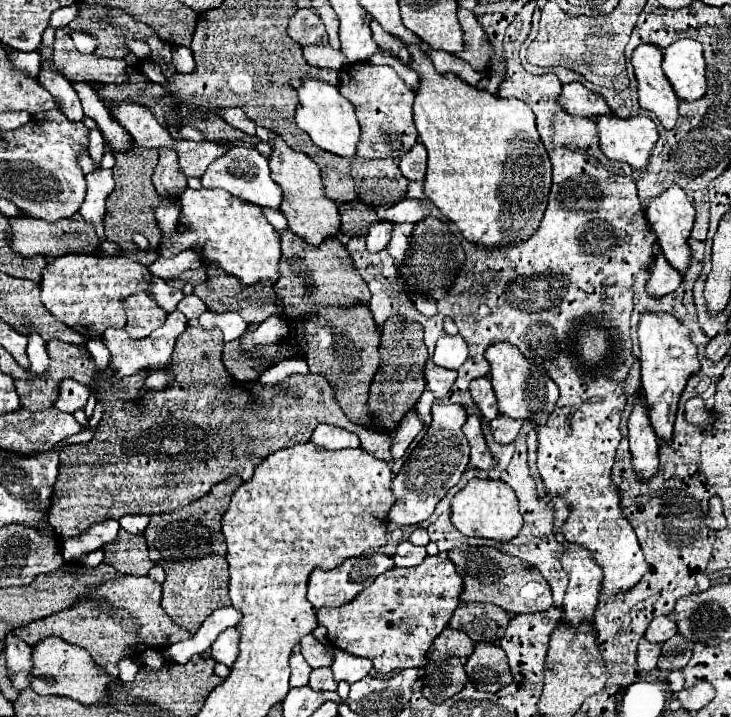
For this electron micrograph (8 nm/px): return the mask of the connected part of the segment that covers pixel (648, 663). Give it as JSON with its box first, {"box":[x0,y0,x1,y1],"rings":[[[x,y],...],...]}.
{"box":[637,639,661,671],"rings":[[[647,639],[639,641],[637,649],[637,665],[641,671],[653,671],[657,667],[657,657],[661,653],[661,647],[655,643],[649,643]]]}

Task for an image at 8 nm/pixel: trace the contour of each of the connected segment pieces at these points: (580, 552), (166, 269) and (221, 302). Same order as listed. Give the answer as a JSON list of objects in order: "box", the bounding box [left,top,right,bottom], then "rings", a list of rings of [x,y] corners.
[{"box":[557,543,603,625],"rings":[[[563,543],[563,551],[557,553],[563,571],[569,577],[569,587],[563,599],[563,611],[567,623],[579,625],[579,621],[593,621],[593,611],[599,601],[603,573],[595,557],[579,543]]]},{"box":[149,251,201,281],"rings":[[[181,251],[173,257],[165,257],[163,253],[157,253],[155,263],[149,265],[149,271],[153,271],[165,281],[173,281],[187,269],[199,269],[199,267],[201,267],[201,259],[197,257],[195,251]]]},{"box":[195,263,279,323],"rings":[[[209,263],[205,265],[207,269],[207,279],[195,287],[195,295],[215,313],[227,313],[227,311],[235,311],[243,317],[245,323],[261,323],[267,315],[279,313],[279,305],[277,305],[277,297],[273,291],[273,281],[259,281],[257,285],[243,285],[237,277],[225,273],[223,269],[219,269],[217,265]]]}]

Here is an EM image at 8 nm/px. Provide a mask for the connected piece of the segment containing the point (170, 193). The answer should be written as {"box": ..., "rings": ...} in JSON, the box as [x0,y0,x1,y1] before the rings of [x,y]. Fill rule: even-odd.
{"box":[153,149,187,199],"rings":[[[159,149],[159,163],[153,173],[153,185],[163,199],[179,199],[187,189],[187,179],[177,171],[177,151]]]}

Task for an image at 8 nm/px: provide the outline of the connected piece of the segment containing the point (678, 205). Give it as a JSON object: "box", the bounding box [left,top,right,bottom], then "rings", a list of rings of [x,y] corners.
{"box":[645,183,695,273],"rings":[[[671,183],[663,193],[659,193],[657,197],[649,199],[645,213],[647,213],[647,221],[651,223],[651,229],[657,235],[657,243],[659,243],[665,259],[679,273],[685,273],[685,269],[689,267],[689,259],[691,259],[687,239],[689,239],[689,233],[691,233],[691,227],[693,227],[693,219],[695,219],[695,209],[693,209],[691,201],[687,199],[685,191],[679,185]]]}

